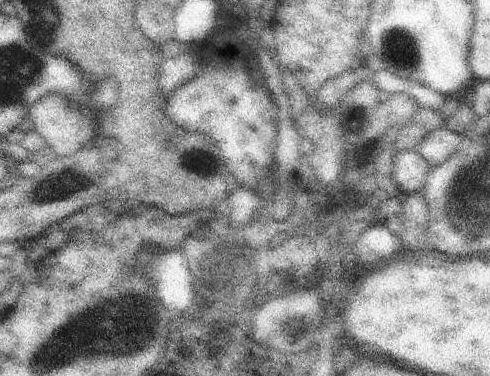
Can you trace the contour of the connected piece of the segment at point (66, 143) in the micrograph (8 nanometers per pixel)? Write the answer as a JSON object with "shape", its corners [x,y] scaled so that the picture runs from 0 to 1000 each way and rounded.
{"shape":[[[92,253],[63,285],[59,316],[71,348],[96,375],[100,396],[108,402],[108,418],[145,418],[153,407],[169,407],[169,396],[190,380],[190,364],[202,338],[202,322],[186,295],[145,285],[145,274],[133,269],[129,253]]]}

